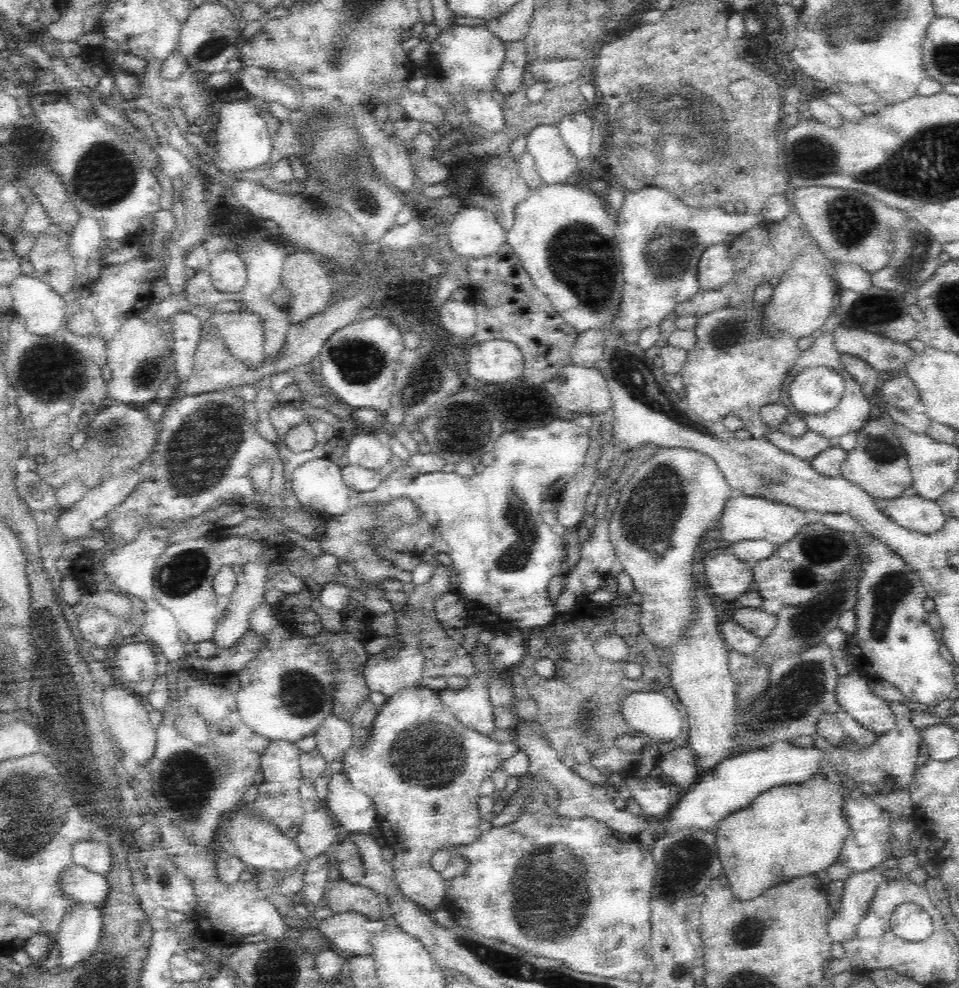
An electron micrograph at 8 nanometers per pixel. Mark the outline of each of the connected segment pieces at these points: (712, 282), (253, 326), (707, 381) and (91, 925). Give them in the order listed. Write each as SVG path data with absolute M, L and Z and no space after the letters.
M716 244L704 250L698 264L700 290L718 290L734 278L734 260L730 258L730 246Z
M212 312L210 318L218 330L228 350L248 368L260 368L266 358L264 342L266 336L262 332L262 318L254 312Z
M752 300L744 302L744 306L714 310L700 318L694 326L696 346L688 350L686 364L680 370L690 410L706 422L722 422L730 414L740 416L744 430L758 440L768 436L768 426L762 422L760 410L780 402L782 384L790 380L790 370L800 356L796 338L768 334L762 326L762 310L764 306Z
M72 902L58 926L58 948L62 970L84 962L98 948L102 934L102 908L96 904Z

